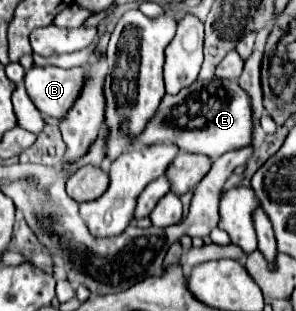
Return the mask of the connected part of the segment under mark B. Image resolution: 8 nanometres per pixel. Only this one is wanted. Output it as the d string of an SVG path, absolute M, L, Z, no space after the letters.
M32 67L26 71L24 83L32 103L48 117L64 119L68 109L80 97L88 79L88 67Z

